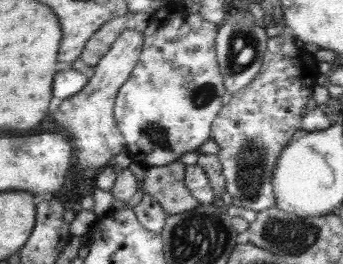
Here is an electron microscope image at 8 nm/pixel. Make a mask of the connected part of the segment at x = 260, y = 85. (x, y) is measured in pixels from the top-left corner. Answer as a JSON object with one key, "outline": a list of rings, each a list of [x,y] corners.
{"outline":[[[291,32],[269,38],[263,54],[263,67],[254,80],[232,95],[230,102],[223,105],[213,121],[210,139],[214,139],[220,151],[216,154],[222,164],[225,177],[225,189],[233,197],[239,208],[252,211],[267,211],[275,206],[272,189],[272,176],[282,149],[290,138],[301,128],[302,116],[307,110],[307,103],[316,85],[318,62],[315,57],[296,45]]]}

